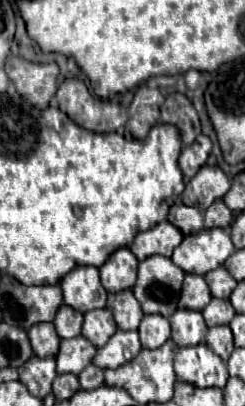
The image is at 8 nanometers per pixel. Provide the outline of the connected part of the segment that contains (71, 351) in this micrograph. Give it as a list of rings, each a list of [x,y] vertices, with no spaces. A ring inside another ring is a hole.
[[[83,337],[61,339],[61,347],[57,353],[57,373],[75,373],[79,375],[95,357],[95,347]]]

